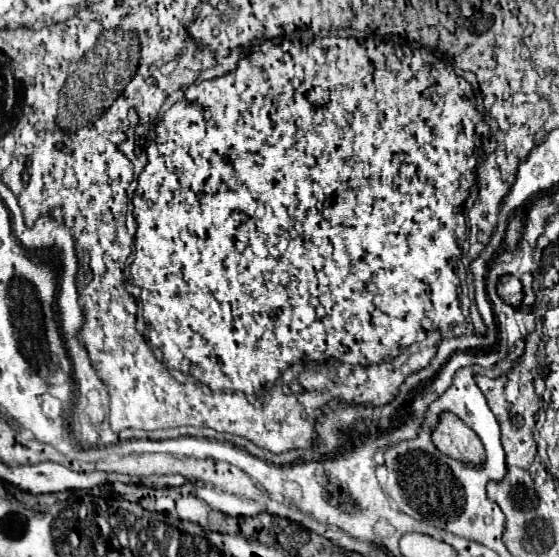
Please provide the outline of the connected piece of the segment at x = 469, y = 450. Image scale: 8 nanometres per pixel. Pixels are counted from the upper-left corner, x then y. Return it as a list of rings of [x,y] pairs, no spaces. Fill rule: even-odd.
[[[442,412],[438,418],[436,428],[430,434],[434,446],[448,454],[450,458],[456,458],[460,462],[468,462],[470,466],[484,462],[484,446],[476,432],[468,428],[456,414]]]

